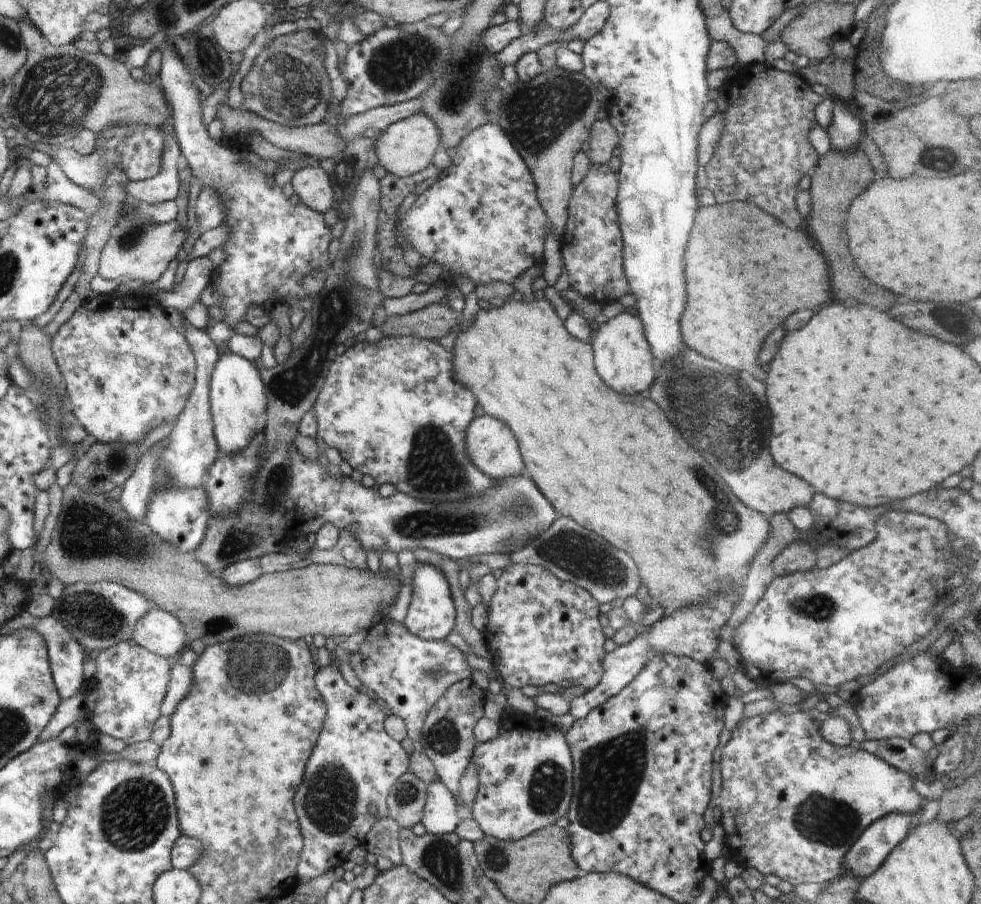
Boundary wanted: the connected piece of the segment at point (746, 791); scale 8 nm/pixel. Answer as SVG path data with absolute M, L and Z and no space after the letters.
M774 709L765 715L753 716L742 720L731 731L731 738L722 748L720 760L722 773L722 791L720 814L722 814L721 825L726 831L724 844L729 857L743 869L746 867L756 868L762 874L774 874L780 880L786 880L795 887L802 882L816 882L816 884L827 884L840 877L845 871L846 852L859 839L859 836L875 820L884 818L892 813L916 812L917 808L926 801L912 787L913 778L906 772L894 768L885 760L876 755L866 752L864 749L856 748L855 745L839 747L830 744L821 735L821 720L814 719L809 710L798 710L798 712L784 713Z

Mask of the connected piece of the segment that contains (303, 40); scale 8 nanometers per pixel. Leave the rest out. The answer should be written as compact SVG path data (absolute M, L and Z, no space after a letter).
M296 31L279 36L255 58L254 66L241 82L244 109L275 123L303 127L325 122L332 101L330 78L324 67L325 52L314 31Z

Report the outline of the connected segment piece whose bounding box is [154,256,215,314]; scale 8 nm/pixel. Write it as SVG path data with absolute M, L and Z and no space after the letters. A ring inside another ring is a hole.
M196 257L188 263L184 279L180 283L180 290L156 294L154 298L161 302L162 308L172 306L184 314L190 305L200 301L200 294L210 284L214 268L209 257Z

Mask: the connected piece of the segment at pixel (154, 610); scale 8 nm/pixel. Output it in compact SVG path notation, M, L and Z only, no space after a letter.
M152 605L136 624L132 640L154 654L170 658L185 649L185 632L177 616Z

